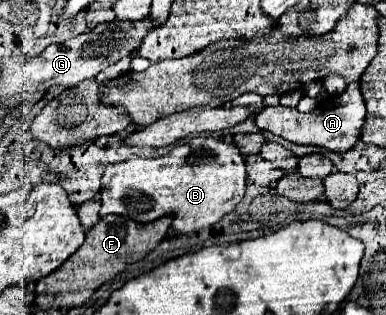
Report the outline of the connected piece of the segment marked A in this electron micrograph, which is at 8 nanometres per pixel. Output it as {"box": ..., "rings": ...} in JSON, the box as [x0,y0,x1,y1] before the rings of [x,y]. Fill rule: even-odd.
{"box":[254,82,366,152],"rings":[[[352,82],[340,96],[330,100],[326,98],[322,104],[316,106],[316,110],[308,114],[302,114],[296,108],[286,108],[286,106],[274,106],[274,108],[266,106],[256,114],[254,120],[260,130],[268,130],[274,136],[280,136],[288,142],[312,144],[332,152],[346,152],[356,144],[364,124],[364,116],[366,116],[366,108],[364,108],[364,98],[360,94],[360,86],[358,82]]]}

